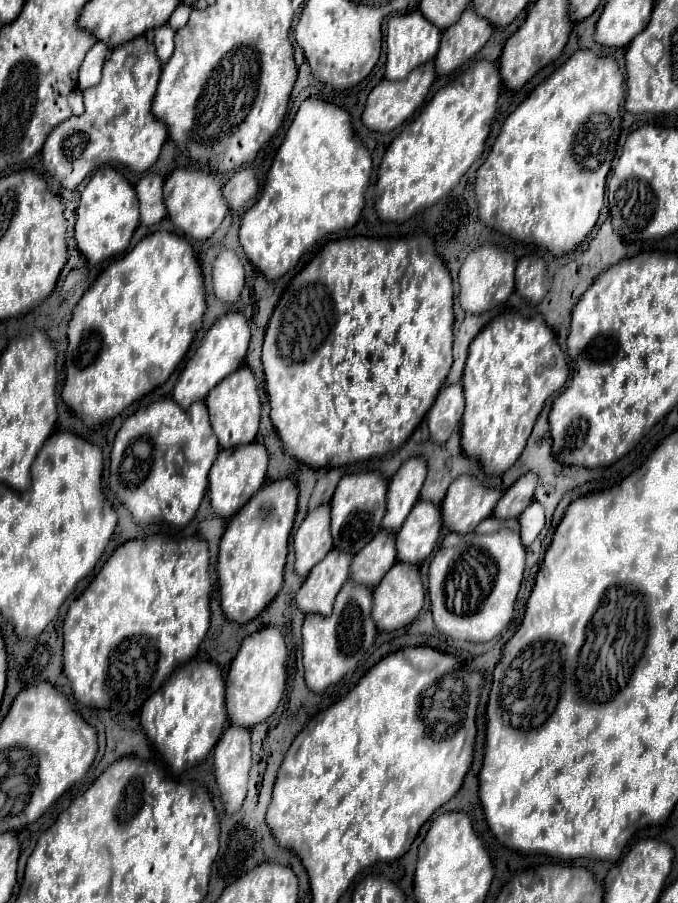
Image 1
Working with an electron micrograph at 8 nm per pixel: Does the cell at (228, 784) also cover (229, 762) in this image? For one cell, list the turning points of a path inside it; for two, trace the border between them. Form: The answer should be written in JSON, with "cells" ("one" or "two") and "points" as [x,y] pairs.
{"cells":"one","points":[[231,781]]}

